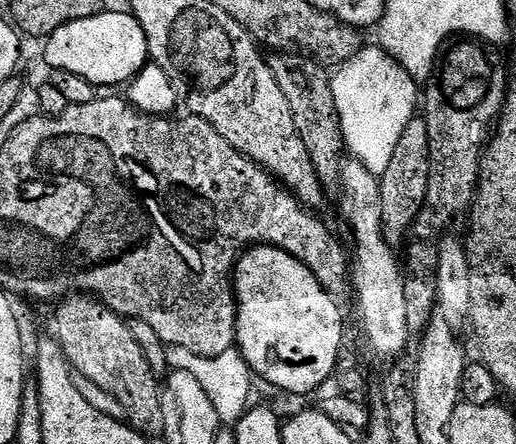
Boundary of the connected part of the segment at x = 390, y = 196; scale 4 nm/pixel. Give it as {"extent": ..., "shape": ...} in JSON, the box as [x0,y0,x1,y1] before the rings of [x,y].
{"extent":[379,117,431,248],"shape":[[[416,117],[408,121],[408,129],[404,129],[392,160],[387,169],[379,176],[380,187],[380,209],[382,233],[385,241],[391,248],[397,246],[409,236],[413,230],[415,217],[419,215],[423,207],[424,197],[427,196],[428,181],[431,177],[431,145],[428,137],[428,125],[425,118]]]}

